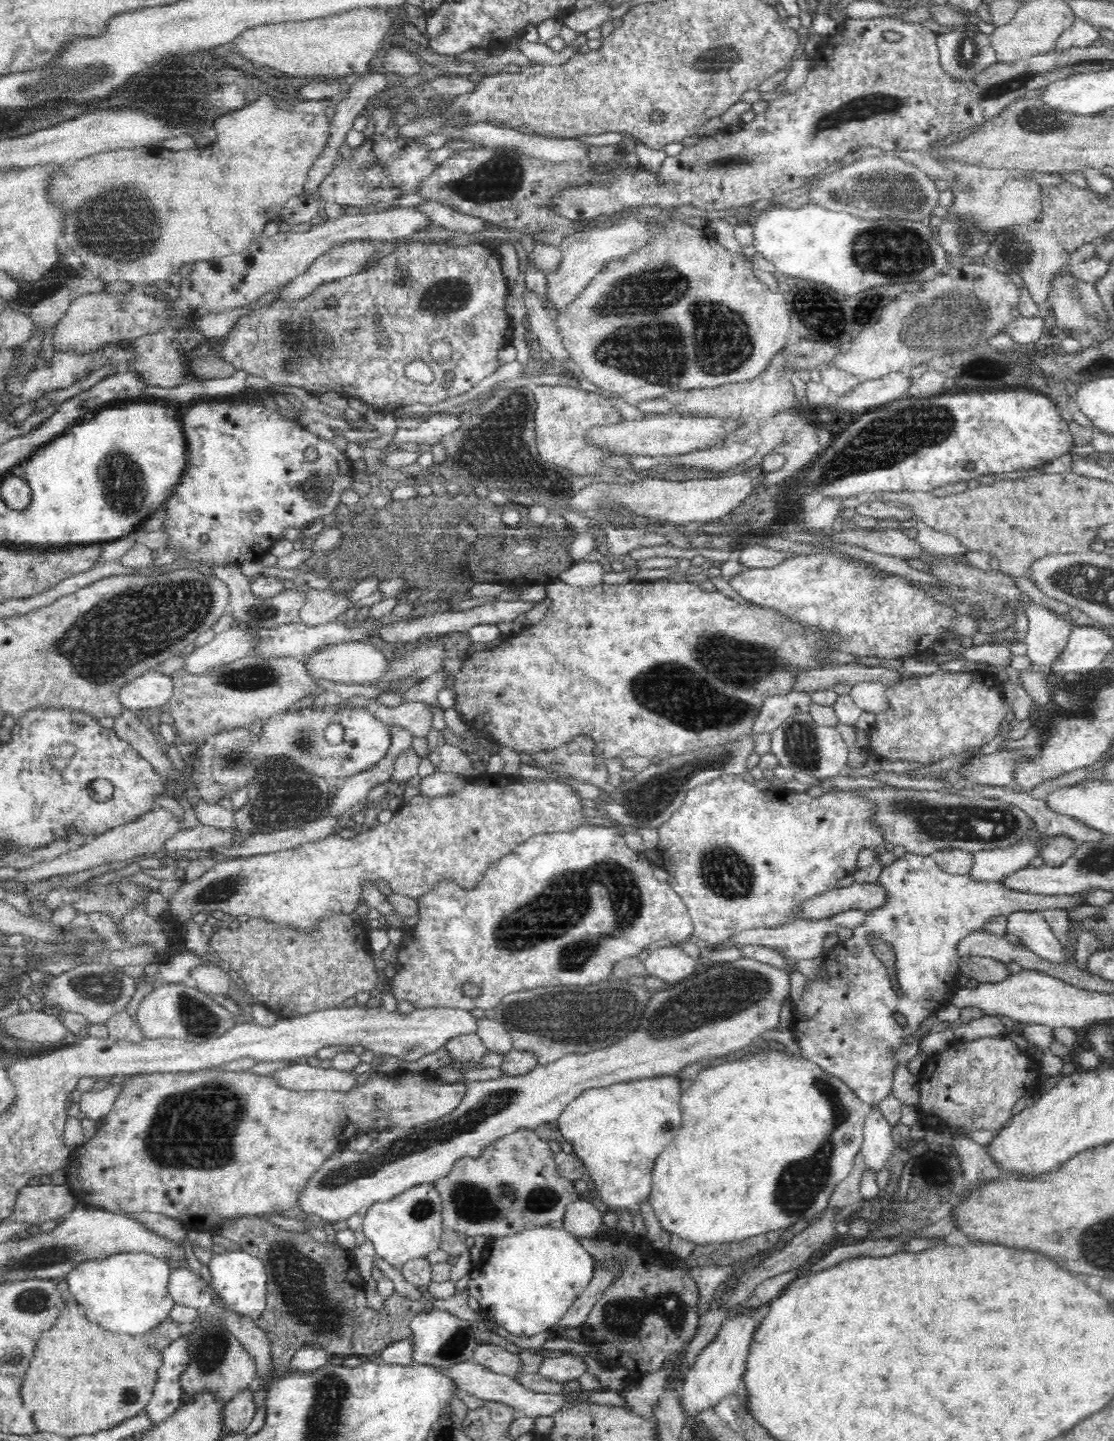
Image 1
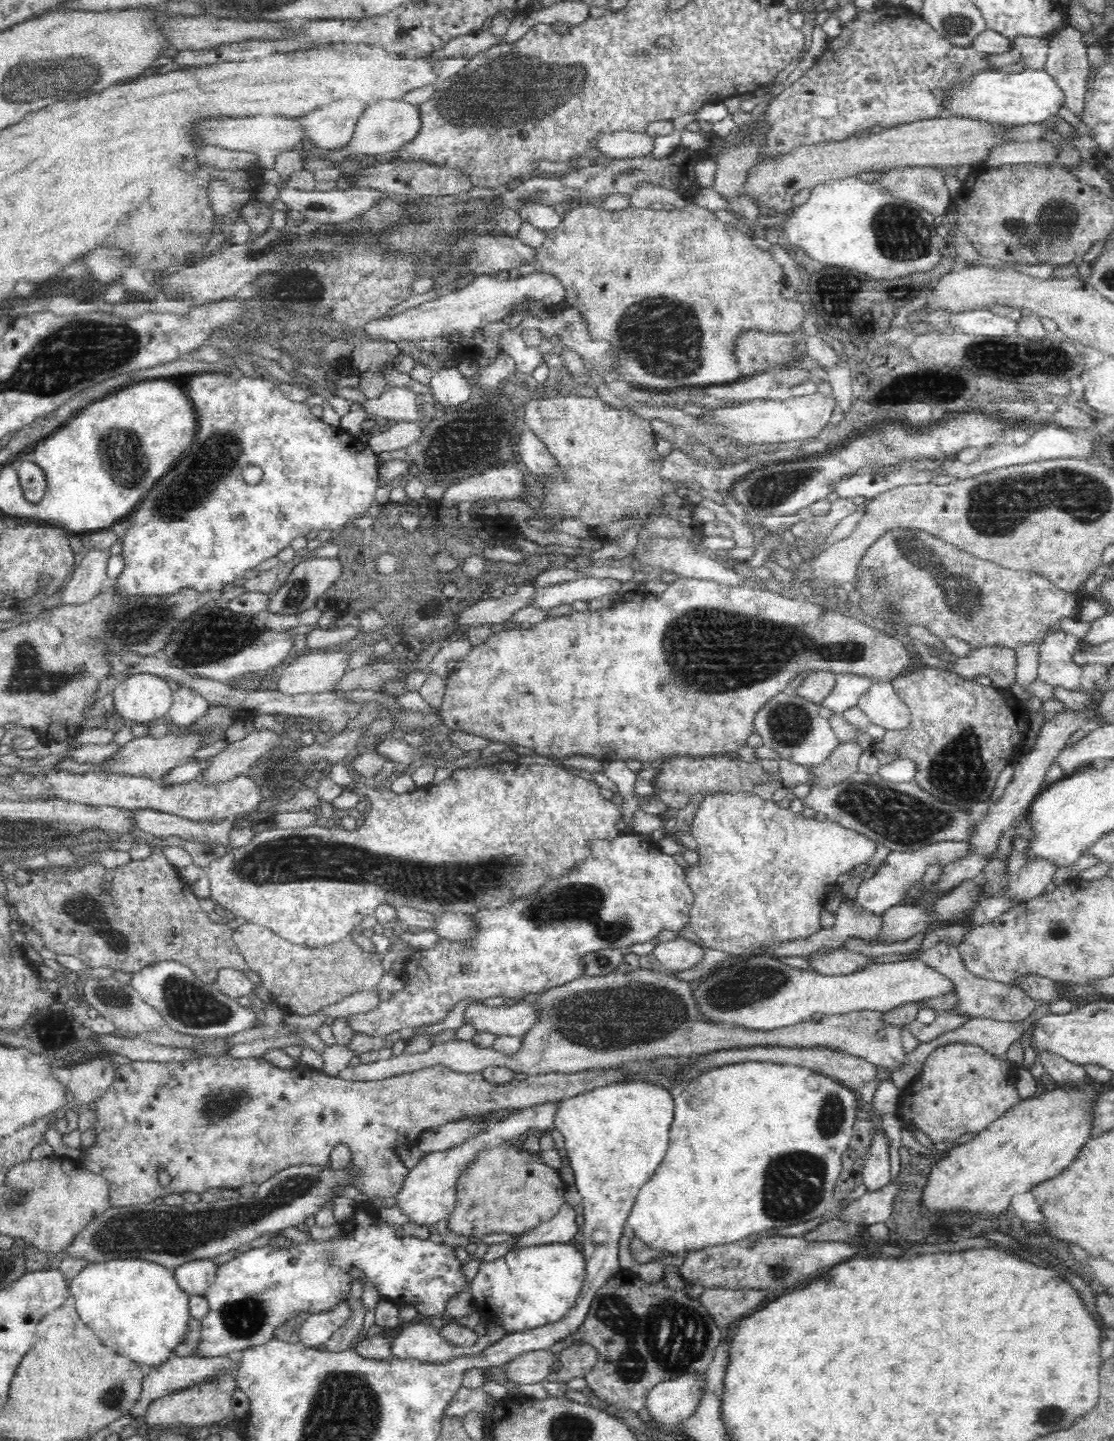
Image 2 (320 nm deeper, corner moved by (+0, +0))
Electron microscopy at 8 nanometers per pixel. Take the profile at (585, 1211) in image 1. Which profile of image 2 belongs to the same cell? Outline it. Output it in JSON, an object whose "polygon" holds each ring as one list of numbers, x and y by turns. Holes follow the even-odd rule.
{"polygon":[[564,1202,552,1220,548,1220,547,1222,544,1222,544,1224,536,1226,532,1231,526,1232,520,1236,515,1236,518,1238,517,1244,514,1248,516,1248,516,1246,528,1247,529,1245,538,1245,541,1243,573,1243,576,1236,582,1234,582,1232,583,1228,578,1226,578,1214,576,1214,576,1210,574,1210,574,1207,572,1207,568,1202]]}

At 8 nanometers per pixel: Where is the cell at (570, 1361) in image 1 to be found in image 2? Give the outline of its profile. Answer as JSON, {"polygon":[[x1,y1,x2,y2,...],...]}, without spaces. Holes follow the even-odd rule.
{"polygon":[[540,1350,517,1356,507,1367,509,1380,520,1385,538,1384,559,1366,559,1356,551,1351]]}

